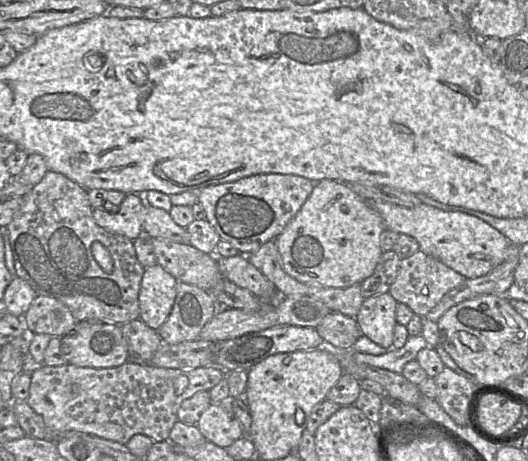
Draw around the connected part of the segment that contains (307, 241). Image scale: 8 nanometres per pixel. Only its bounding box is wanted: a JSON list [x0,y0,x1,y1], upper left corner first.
[277,179,385,288]

